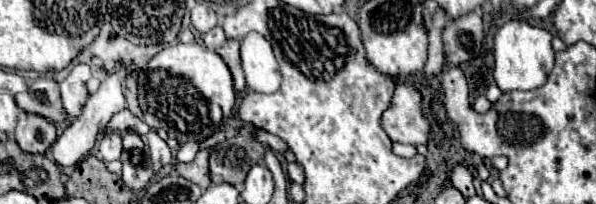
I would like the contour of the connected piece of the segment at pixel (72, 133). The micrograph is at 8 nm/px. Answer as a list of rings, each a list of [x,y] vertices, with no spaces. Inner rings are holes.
[[[117,73],[105,75],[101,81],[101,87],[95,95],[91,95],[83,107],[83,111],[79,113],[79,117],[75,117],[71,121],[71,125],[61,133],[61,137],[57,137],[57,141],[51,147],[53,159],[63,165],[63,167],[75,167],[77,163],[81,163],[93,149],[95,141],[97,141],[97,133],[99,129],[111,119],[113,113],[125,109],[125,97],[123,97],[123,89],[121,89],[121,77]]]

